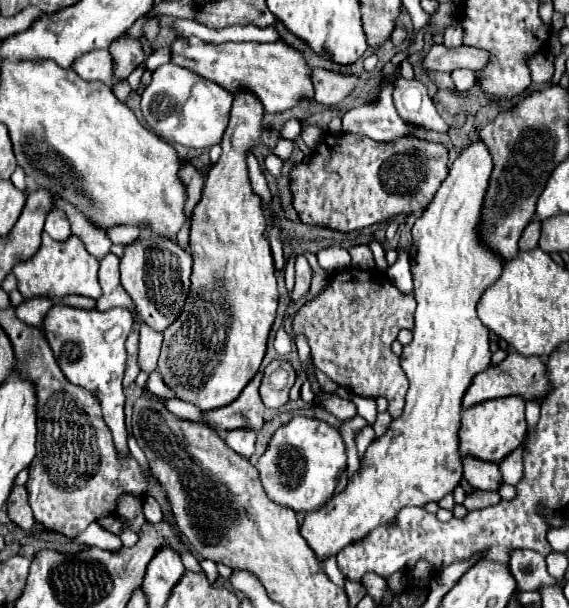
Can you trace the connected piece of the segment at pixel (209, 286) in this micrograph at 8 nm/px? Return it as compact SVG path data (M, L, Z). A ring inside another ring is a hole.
M238 92L230 112L228 128L222 138L222 156L206 176L202 200L196 204L190 220L190 254L194 258L192 286L188 300L178 320L164 330L162 352L158 358L158 372L164 384L174 392L176 398L196 404L202 410L216 410L240 396L246 384L258 372L266 354L266 340L276 318L278 290L274 260L266 234L266 218L262 214L262 200L252 192L246 154L250 146L260 140L262 134L262 104L250 92Z

